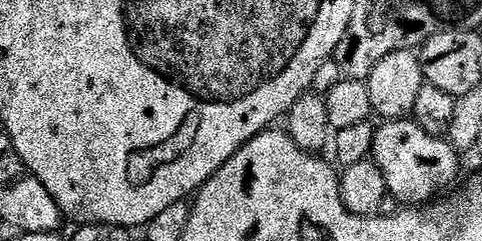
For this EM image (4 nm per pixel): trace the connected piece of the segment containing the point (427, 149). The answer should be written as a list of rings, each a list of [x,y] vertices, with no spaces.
[[[412,119],[385,120],[380,126],[372,134],[370,157],[385,177],[387,192],[408,207],[423,206],[443,194],[456,177],[457,150],[443,136],[428,134]]]

